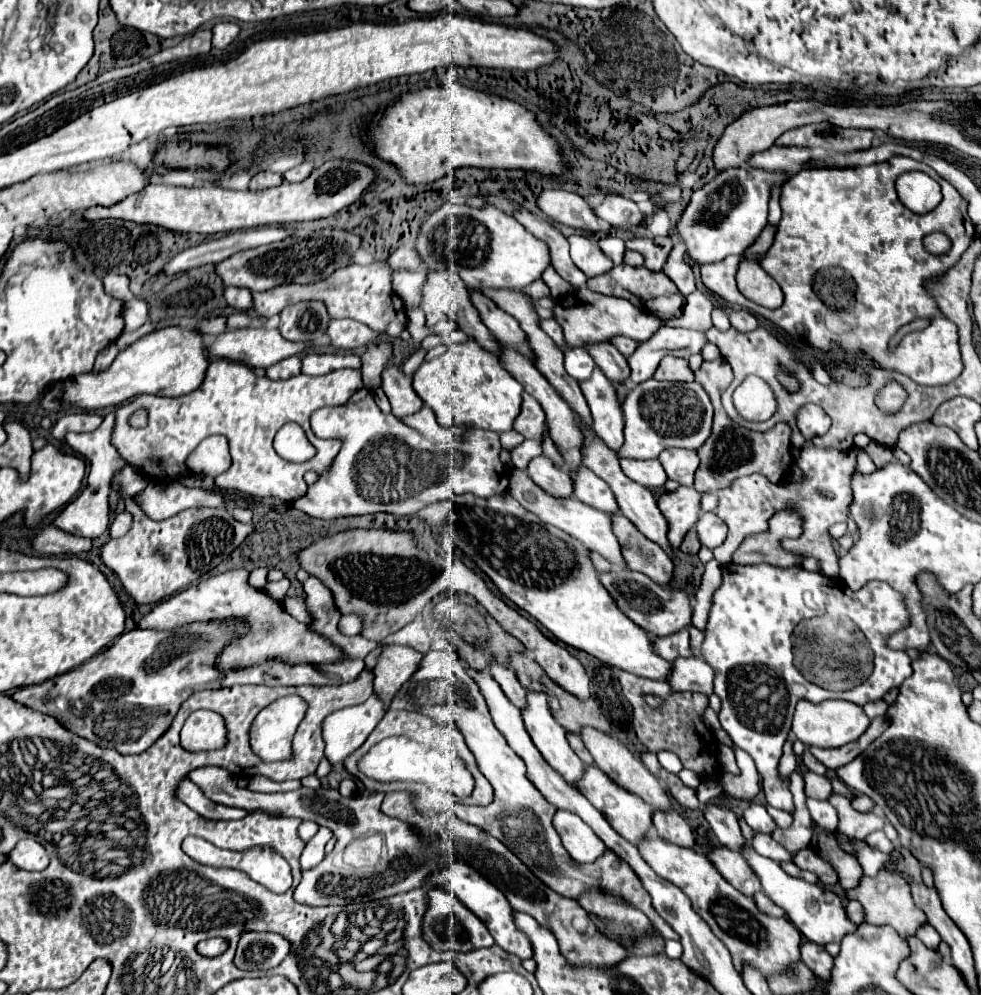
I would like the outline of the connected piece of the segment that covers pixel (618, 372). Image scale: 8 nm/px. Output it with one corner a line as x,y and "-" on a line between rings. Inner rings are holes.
590,343
586,351
592,355
596,365
602,369
602,373
612,381
622,381
628,377
630,367
624,359
624,355
612,345
612,343

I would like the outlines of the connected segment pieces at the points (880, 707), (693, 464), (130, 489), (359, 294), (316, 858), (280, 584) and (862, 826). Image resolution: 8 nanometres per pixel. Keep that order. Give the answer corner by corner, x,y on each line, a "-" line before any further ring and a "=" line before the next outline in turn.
883,699
875,702
868,702
863,706
865,713
872,720
878,716
885,716
888,710
887,704
=
666,449
660,453
660,463
666,469
668,479
678,481
680,485
692,485
694,483
694,473
698,469
698,453
690,449
=
124,469
120,475
114,477
112,483
122,483
122,489
128,493
128,495
138,495
144,487
146,487
146,477
142,473
138,473
136,469
=
374,261
372,265
358,265
352,263
350,267
342,267
330,275
330,279
322,279
322,283
284,283
284,287
272,287
270,291
254,291
252,293
254,305
252,311
260,317
272,317
280,313
288,303
298,303
304,299
318,299
324,301
332,319
350,317
368,325
378,333
386,333
390,337
398,337
408,323
406,307
402,305
400,297
392,289
392,267
386,261
=
320,827
320,831
306,843
306,849
302,851
302,857
300,857
304,871
316,867
324,859
324,845
328,843
328,839
332,839
332,835
334,833
328,827
=
284,577
282,581
276,581
276,583
268,583
268,585
266,585
262,591
266,591
266,595
270,595
270,599
278,599
278,601
284,601
288,587
290,587
290,581
=
832,795
828,801
838,811
838,819
840,819
838,831
842,831
842,833
846,833
850,837
866,839
866,835
882,829
884,823
886,823
886,819
880,813
874,813
874,811
872,813
860,813
840,795
836,795
836,797

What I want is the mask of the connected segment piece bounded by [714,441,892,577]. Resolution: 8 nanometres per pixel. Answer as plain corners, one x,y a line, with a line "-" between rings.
806,441
806,447
802,447
798,455
798,467
802,469
802,483
770,483
764,475
752,473
746,477
740,477
732,481
732,485
716,491
718,495
718,507
716,515
728,525
728,537
726,541
714,549
714,559
720,565
728,565
732,553
738,549
738,545
744,541
750,533
762,533
768,529
768,519
788,505
794,505
804,515
804,533
798,539
782,539
782,547
790,553
800,555
802,559
814,557
820,563
820,573
826,577
838,575
838,555
832,547
832,537
828,529
838,523
846,521
848,505
852,503
852,475
856,471
856,459
858,453
864,451
872,457
872,461
878,467
884,467
892,461
892,449
884,447
880,443
870,441
868,447
852,447
850,451
838,451
834,447
816,447
812,441

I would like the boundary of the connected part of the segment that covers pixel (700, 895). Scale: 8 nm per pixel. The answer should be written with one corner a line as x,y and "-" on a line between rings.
650,831
642,843
638,843
638,851
642,859
654,869
656,875
674,883
684,891
684,895
692,901
694,911
710,925
712,933
728,947
734,959
734,967
740,971
742,963
754,965
764,977
772,973
780,973
788,969
788,963
800,959
800,943
802,933
784,917
768,917
758,911
752,897
742,895
734,889
710,863
710,859
698,849
674,845
656,831

